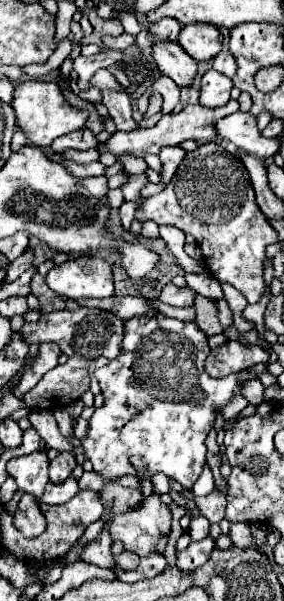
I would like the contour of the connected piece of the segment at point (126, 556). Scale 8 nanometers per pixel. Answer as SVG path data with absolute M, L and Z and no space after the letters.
M122 551L120 555L116 555L116 557L114 557L114 561L116 561L116 569L120 569L120 571L132 571L132 569L136 569L136 567L138 567L140 557L138 557L136 553Z

